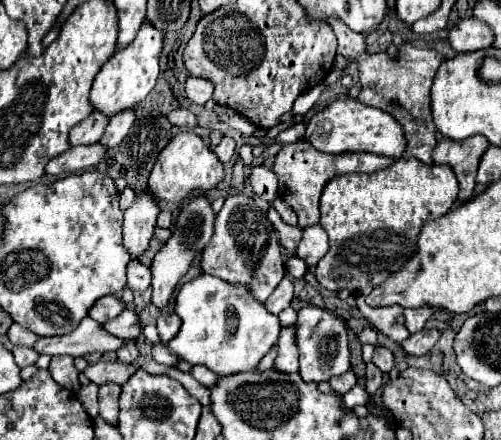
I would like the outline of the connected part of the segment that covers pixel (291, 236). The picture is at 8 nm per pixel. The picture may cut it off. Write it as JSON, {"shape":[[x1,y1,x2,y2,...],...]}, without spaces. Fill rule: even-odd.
{"shape":[[270,206,270,210,268,210,268,220,272,222,274,230,278,232,280,244,282,244,286,250,294,252,294,250,298,248,298,242,300,242,300,236,302,236,302,228,298,228,298,226,288,226,288,224,280,218,280,214,276,212,274,206]]}

